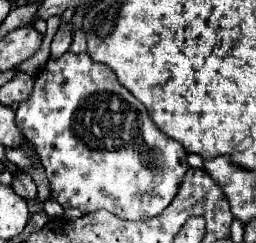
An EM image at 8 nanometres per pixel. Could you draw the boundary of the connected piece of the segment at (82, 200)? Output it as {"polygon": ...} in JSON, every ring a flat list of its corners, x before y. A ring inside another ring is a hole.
{"polygon":[[64,52,60,58,46,62,34,76,32,96,24,100,16,112,16,124,38,150,52,188,52,198,62,208,78,208,86,214,108,210,124,220,152,218,164,212,174,200,182,176,190,168,184,146,164,136,148,116,148,110,118,82,116,74,108,66,94,62,86,52]]}

